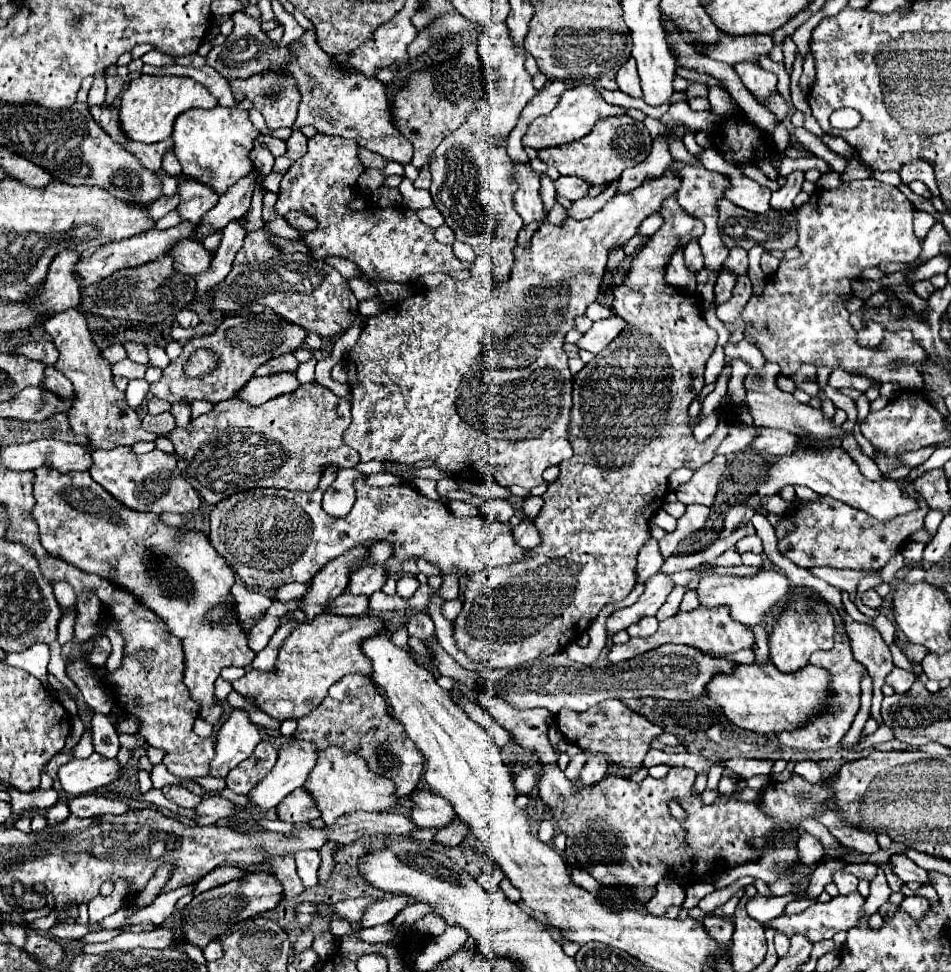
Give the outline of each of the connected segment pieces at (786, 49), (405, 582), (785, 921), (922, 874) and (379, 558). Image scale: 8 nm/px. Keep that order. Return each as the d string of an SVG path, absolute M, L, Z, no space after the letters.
M786 38L786 40L784 40L784 44L782 44L782 51L784 54L783 63L786 67L786 71L790 75L797 53L797 46L794 44L791 38Z
M402 576L400 580L398 580L398 588L396 588L396 594L400 596L400 598L404 598L404 600L408 600L408 598L412 598L412 594L416 592L416 578L414 576Z
M850 892L850 894L846 894L846 896L836 896L836 898L832 898L830 902L816 902L816 904L812 904L810 908L806 908L804 912L800 912L800 914L792 914L792 916L788 916L788 914L782 914L782 916L778 916L778 918L774 918L774 920L770 920L770 922L766 922L764 924L764 928L772 928L772 930L776 930L776 932L780 932L780 934L784 934L784 936L792 936L792 934L802 934L802 936L806 936L806 940L808 942L812 942L812 944L816 944L816 942L820 942L820 940L828 940L828 938L832 938L836 932L840 932L840 930L850 930L850 928L854 928L856 924L858 924L858 920L864 916L864 912L862 912L862 904L864 904L864 898L858 894L858 892Z
M894 854L894 856L890 856L890 866L892 866L892 870L894 870L894 874L898 876L898 878L902 878L904 882L910 882L910 880L918 880L918 882L922 882L922 884L928 884L930 880L928 880L928 872L926 870L922 870L920 866L916 866L908 856L904 856L904 854Z
M380 542L372 548L370 556L372 556L374 562L386 562L388 558L394 556L394 544L392 542Z

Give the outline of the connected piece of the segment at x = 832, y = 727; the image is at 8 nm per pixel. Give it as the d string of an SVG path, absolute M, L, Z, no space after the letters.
M836 634L834 636L836 644L832 650L828 652L814 652L810 656L810 664L822 666L826 670L830 670L832 682L830 682L830 692L836 696L838 704L830 704L826 706L826 714L818 714L818 718L814 718L814 722L806 722L806 726L802 726L802 730L792 730L792 732L782 732L778 734L778 740L784 746L796 748L796 750L822 750L822 748L834 748L838 746L838 742L844 738L844 734L850 730L854 716L860 710L860 680L866 674L866 668L862 664L858 664L852 658L852 650L850 650L850 640L846 634Z

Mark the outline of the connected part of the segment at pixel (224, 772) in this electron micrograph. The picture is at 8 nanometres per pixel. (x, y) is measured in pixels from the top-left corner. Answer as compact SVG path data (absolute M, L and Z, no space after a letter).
M232 710L228 722L216 734L216 754L210 760L210 776L226 778L232 768L246 760L260 742L258 728L242 710Z

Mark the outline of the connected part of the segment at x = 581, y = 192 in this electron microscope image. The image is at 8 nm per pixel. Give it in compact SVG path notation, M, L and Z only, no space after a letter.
M560 176L560 178L554 182L554 186L556 186L556 194L568 198L570 202L588 196L588 190L592 188L590 182L578 178L578 176Z

